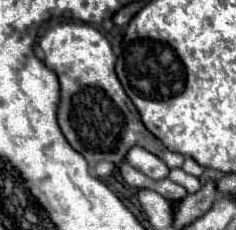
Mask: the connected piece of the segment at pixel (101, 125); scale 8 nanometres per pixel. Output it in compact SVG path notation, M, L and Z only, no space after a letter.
M63 21L48 29L38 43L44 51L44 65L58 75L60 81L60 105L58 125L68 143L94 167L98 161L112 161L120 165L126 153L138 145L156 157L160 157L170 169L182 167L184 155L168 151L142 123L140 113L124 93L116 73L116 57L106 37L90 24L79 21Z

